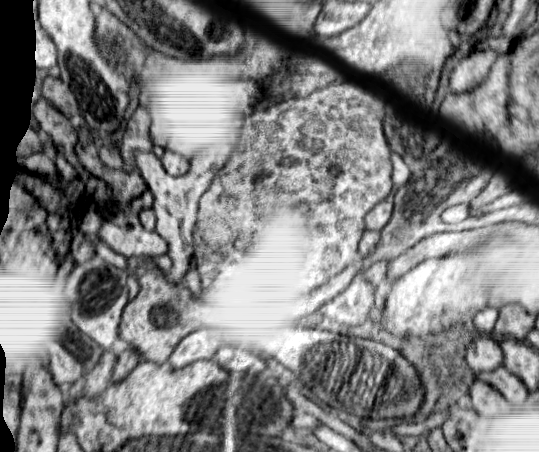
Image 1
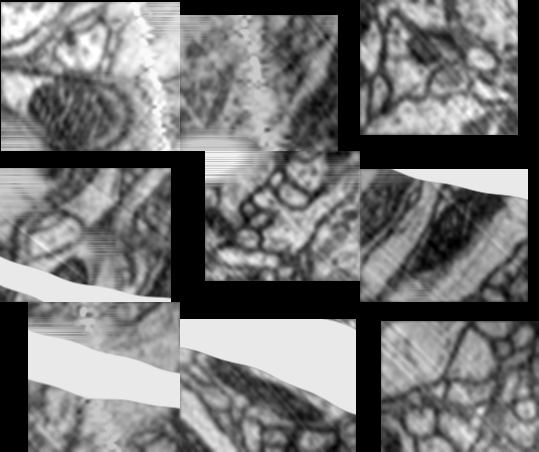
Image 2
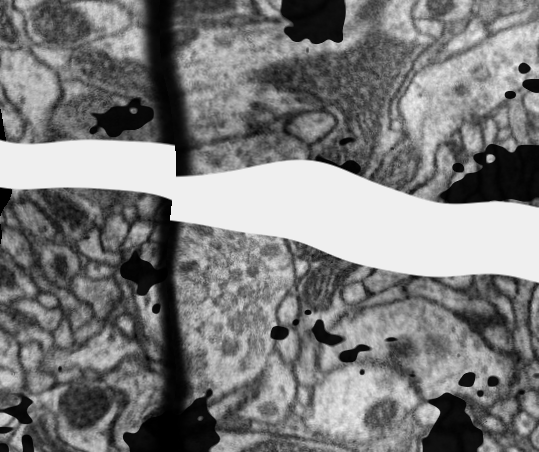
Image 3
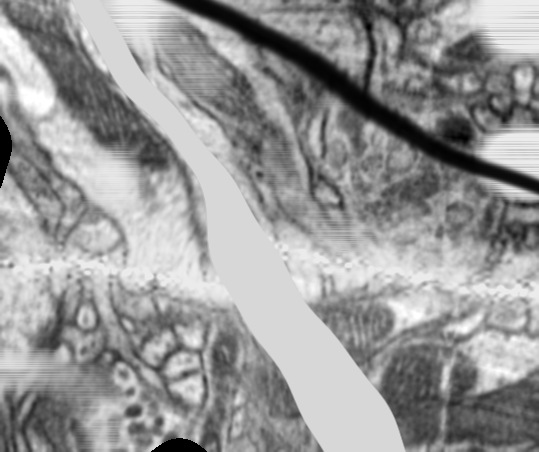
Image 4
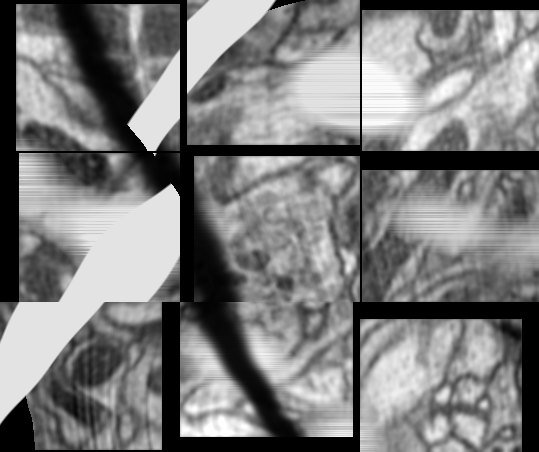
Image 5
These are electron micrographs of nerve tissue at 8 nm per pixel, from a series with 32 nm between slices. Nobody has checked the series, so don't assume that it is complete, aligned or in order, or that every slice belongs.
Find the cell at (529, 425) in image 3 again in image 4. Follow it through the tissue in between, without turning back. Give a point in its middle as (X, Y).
(87, 318)

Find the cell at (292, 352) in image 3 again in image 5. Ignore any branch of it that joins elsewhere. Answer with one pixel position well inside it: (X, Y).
(315, 322)

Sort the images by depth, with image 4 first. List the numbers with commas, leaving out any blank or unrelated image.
4, 2, 5, 1, 3

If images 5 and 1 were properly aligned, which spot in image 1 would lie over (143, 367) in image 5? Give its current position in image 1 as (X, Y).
(143, 302)

